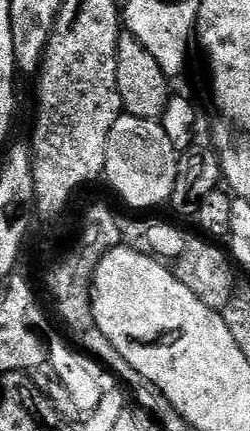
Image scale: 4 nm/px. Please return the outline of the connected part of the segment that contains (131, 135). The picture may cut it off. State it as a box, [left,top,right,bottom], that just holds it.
[104,113,179,211]

